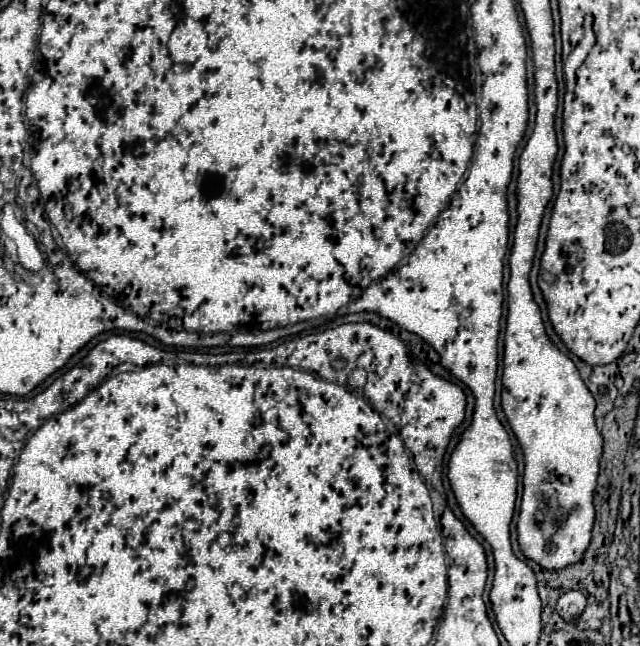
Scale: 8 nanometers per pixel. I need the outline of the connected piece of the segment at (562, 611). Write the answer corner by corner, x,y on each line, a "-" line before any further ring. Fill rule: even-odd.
567,591
557,601
557,613
565,621
573,621
583,613
585,603
587,603
587,599
585,599
585,595
581,591

